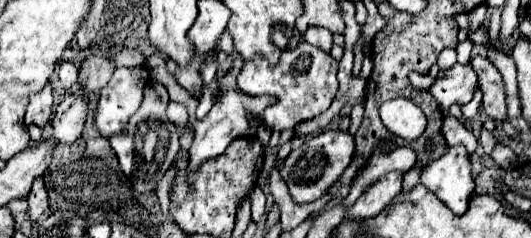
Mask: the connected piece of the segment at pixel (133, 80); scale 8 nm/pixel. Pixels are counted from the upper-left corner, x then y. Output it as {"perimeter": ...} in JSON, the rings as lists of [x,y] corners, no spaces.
{"perimeter":[[[144,66],[114,70],[96,110],[96,126],[102,136],[112,136],[126,128],[128,118],[142,102],[148,76],[150,74]]]}

